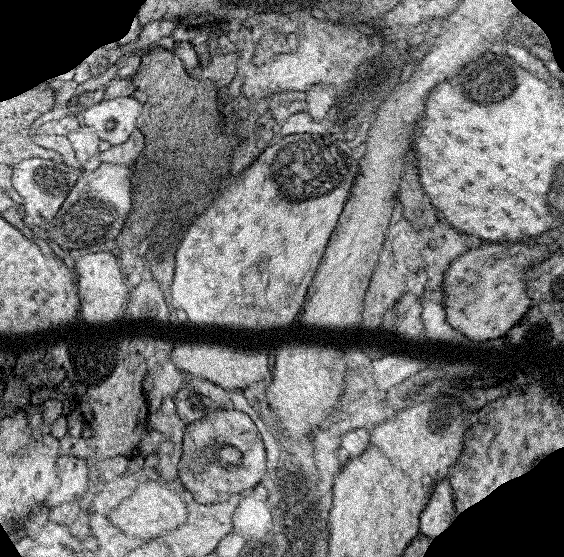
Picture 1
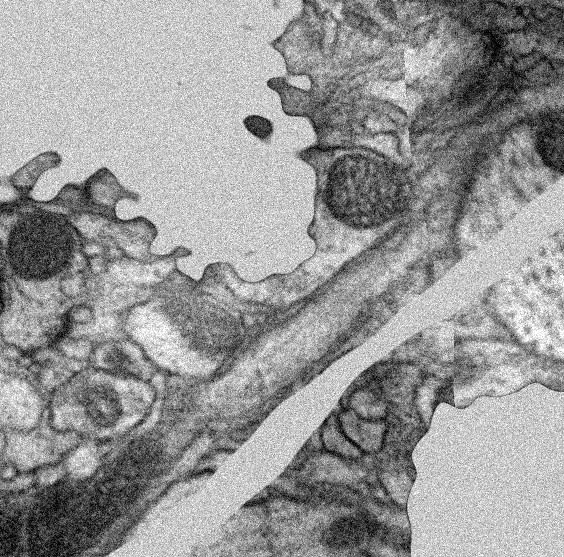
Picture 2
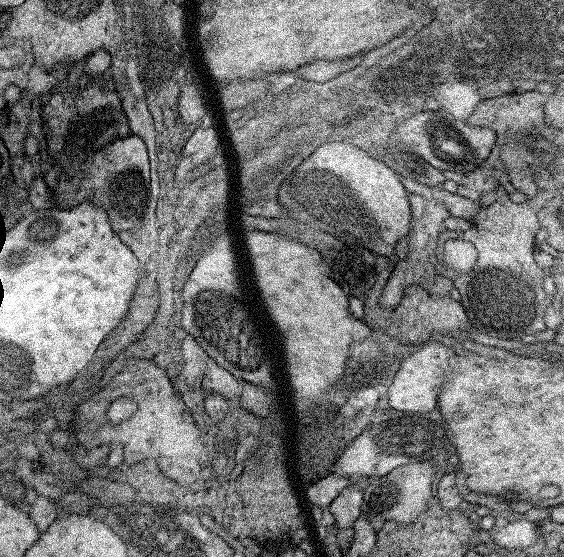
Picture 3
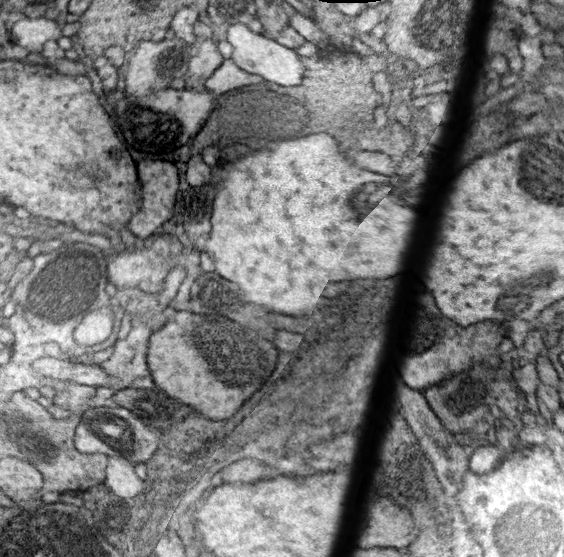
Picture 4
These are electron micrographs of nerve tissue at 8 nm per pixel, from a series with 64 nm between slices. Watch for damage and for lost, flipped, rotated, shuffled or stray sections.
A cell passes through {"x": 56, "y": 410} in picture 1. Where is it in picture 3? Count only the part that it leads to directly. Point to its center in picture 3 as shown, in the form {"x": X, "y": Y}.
{"x": 562, "y": 282}

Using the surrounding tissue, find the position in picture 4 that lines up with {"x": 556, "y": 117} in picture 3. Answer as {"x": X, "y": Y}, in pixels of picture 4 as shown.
{"x": 25, "y": 467}

